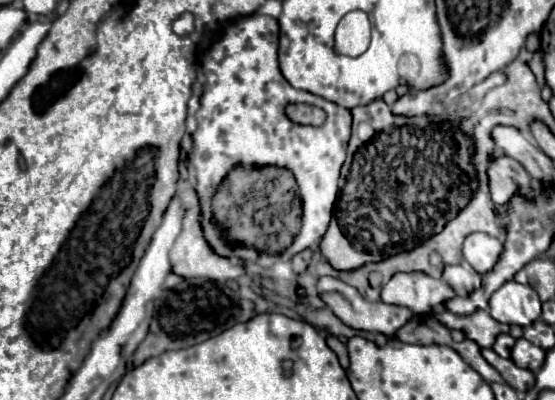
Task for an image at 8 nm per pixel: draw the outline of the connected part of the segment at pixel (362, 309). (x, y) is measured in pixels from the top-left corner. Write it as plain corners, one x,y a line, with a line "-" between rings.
320,277
316,283
316,289
318,289
320,299
332,309
332,313
354,329
376,331
376,333
394,337
394,333
412,317
412,311
406,307
388,305
388,303
370,303
370,301
362,299
354,287
350,287
348,283
342,283
340,279
334,279
334,277

